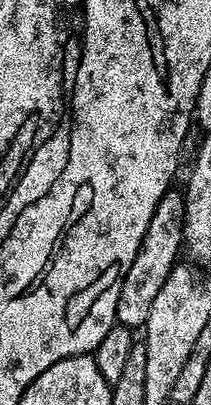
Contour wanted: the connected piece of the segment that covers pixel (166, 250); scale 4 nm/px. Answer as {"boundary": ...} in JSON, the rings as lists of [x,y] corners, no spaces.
{"boundary":[[[170,187],[158,199],[158,207],[154,207],[154,215],[150,215],[150,227],[146,227],[146,235],[138,247],[138,255],[134,255],[134,263],[126,271],[122,279],[122,287],[116,304],[116,319],[119,324],[133,331],[143,330],[146,319],[150,319],[150,303],[154,303],[158,291],[162,291],[162,283],[170,275],[170,271],[178,264],[179,253],[184,249],[184,193]]]}

